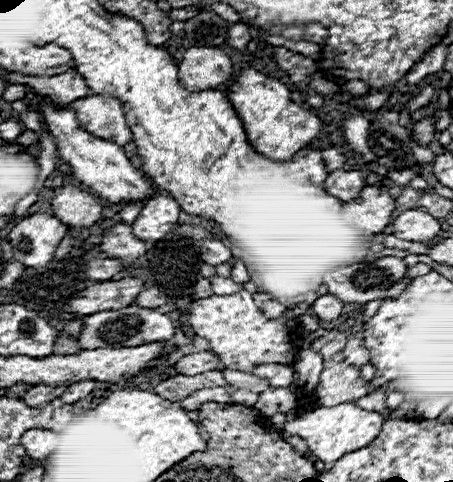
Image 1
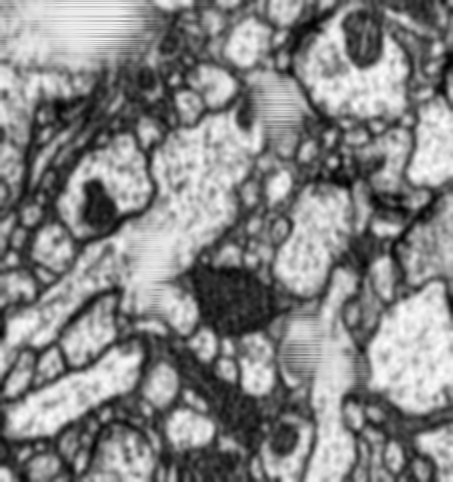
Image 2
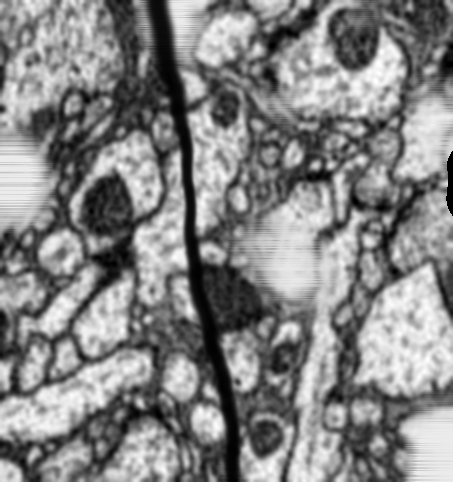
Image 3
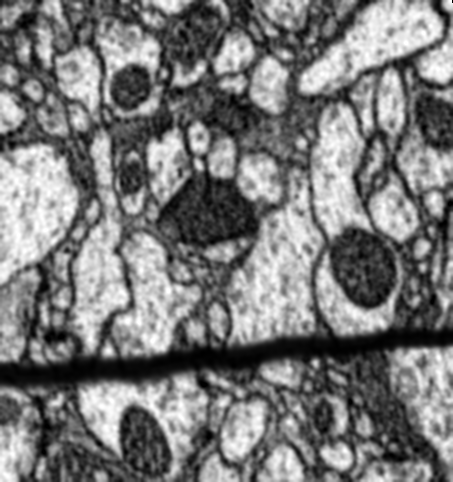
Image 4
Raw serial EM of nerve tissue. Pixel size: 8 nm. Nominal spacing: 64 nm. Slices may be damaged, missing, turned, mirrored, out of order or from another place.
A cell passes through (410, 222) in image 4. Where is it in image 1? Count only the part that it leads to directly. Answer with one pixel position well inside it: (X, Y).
(202, 68)

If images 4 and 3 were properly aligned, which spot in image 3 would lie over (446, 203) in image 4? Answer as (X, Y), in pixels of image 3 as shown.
(2, 257)

